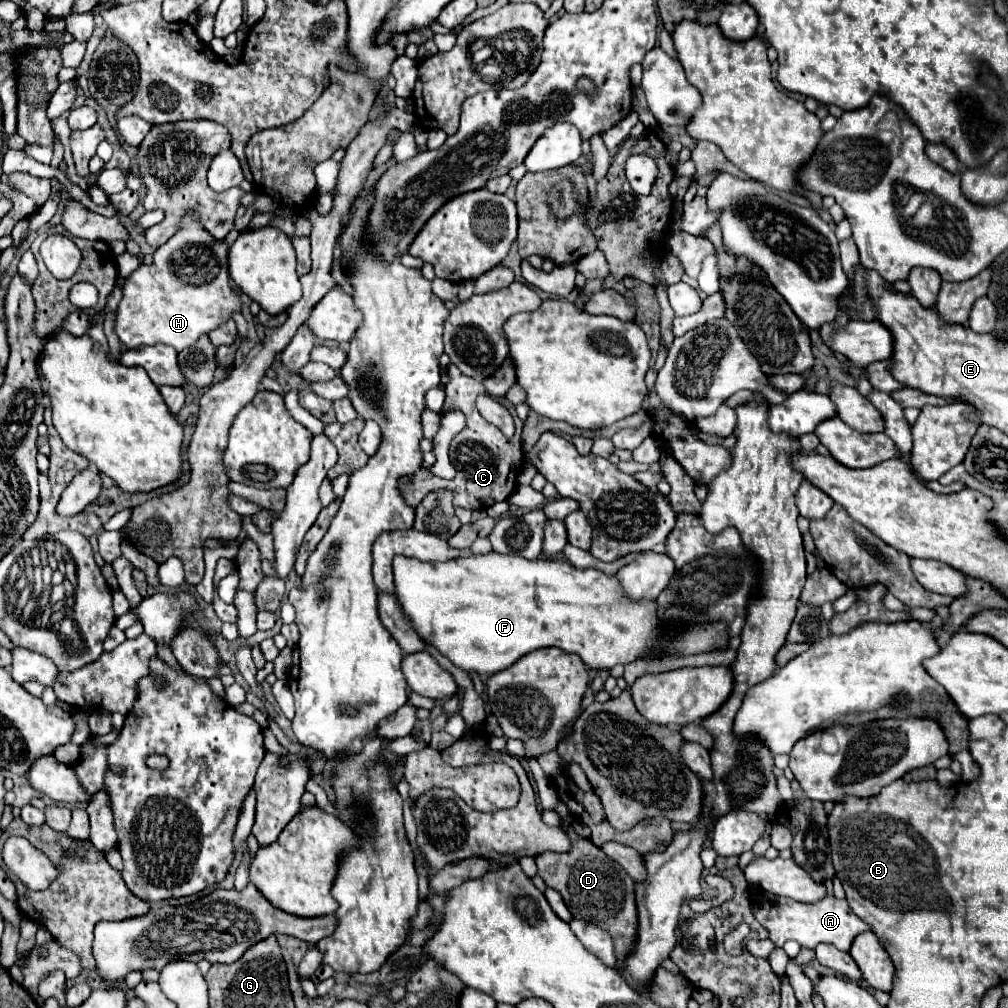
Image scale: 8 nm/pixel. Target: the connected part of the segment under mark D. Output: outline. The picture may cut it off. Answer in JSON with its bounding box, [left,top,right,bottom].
[536,828,638,958]

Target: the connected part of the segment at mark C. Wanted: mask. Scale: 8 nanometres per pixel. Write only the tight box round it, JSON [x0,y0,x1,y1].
[408,364,524,510]

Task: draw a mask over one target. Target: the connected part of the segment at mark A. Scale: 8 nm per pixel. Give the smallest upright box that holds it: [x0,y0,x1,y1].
[750,892,872,952]

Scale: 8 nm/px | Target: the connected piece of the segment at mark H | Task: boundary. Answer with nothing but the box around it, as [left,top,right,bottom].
[114,216,242,352]

